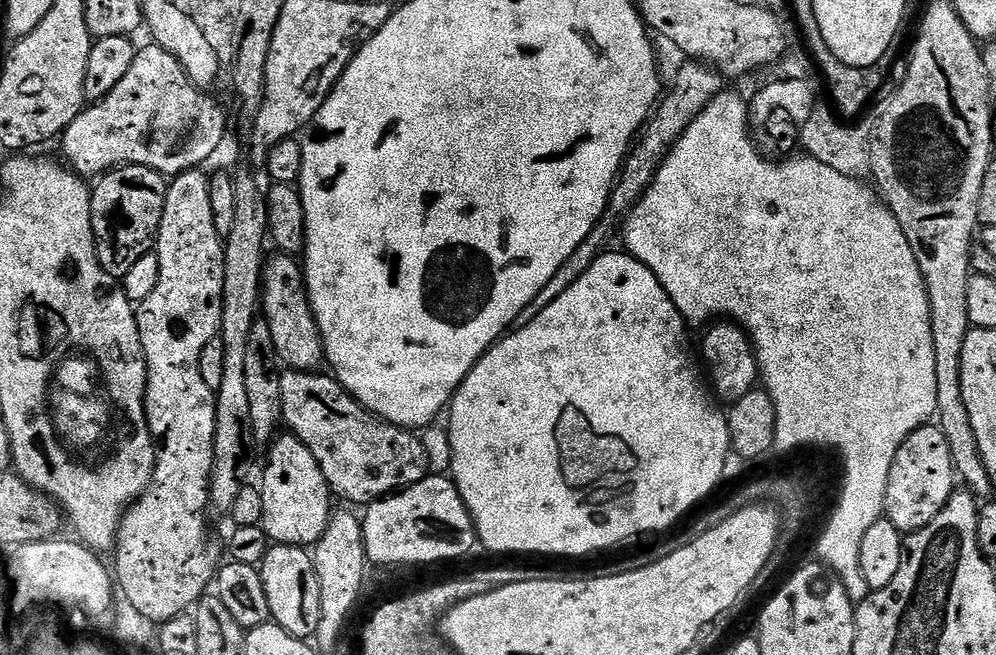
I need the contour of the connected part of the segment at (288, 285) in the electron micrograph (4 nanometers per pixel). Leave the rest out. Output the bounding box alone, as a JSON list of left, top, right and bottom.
[262,255,325,372]

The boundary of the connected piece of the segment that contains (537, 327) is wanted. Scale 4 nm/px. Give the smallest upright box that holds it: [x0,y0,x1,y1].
[446,251,732,556]

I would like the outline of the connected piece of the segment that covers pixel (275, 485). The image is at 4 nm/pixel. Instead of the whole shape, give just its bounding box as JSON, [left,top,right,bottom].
[258,434,334,549]

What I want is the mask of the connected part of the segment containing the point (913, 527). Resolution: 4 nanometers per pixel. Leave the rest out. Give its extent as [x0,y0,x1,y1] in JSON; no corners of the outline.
[884,422,957,534]

